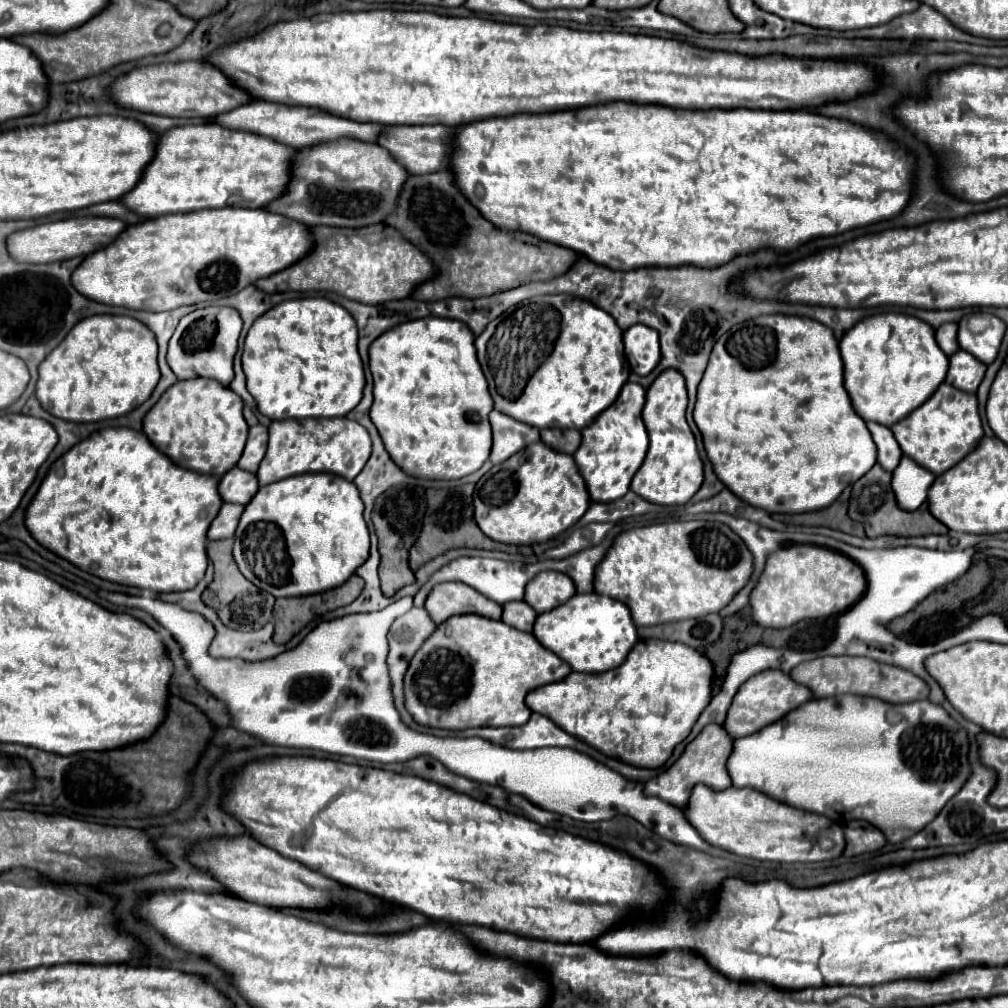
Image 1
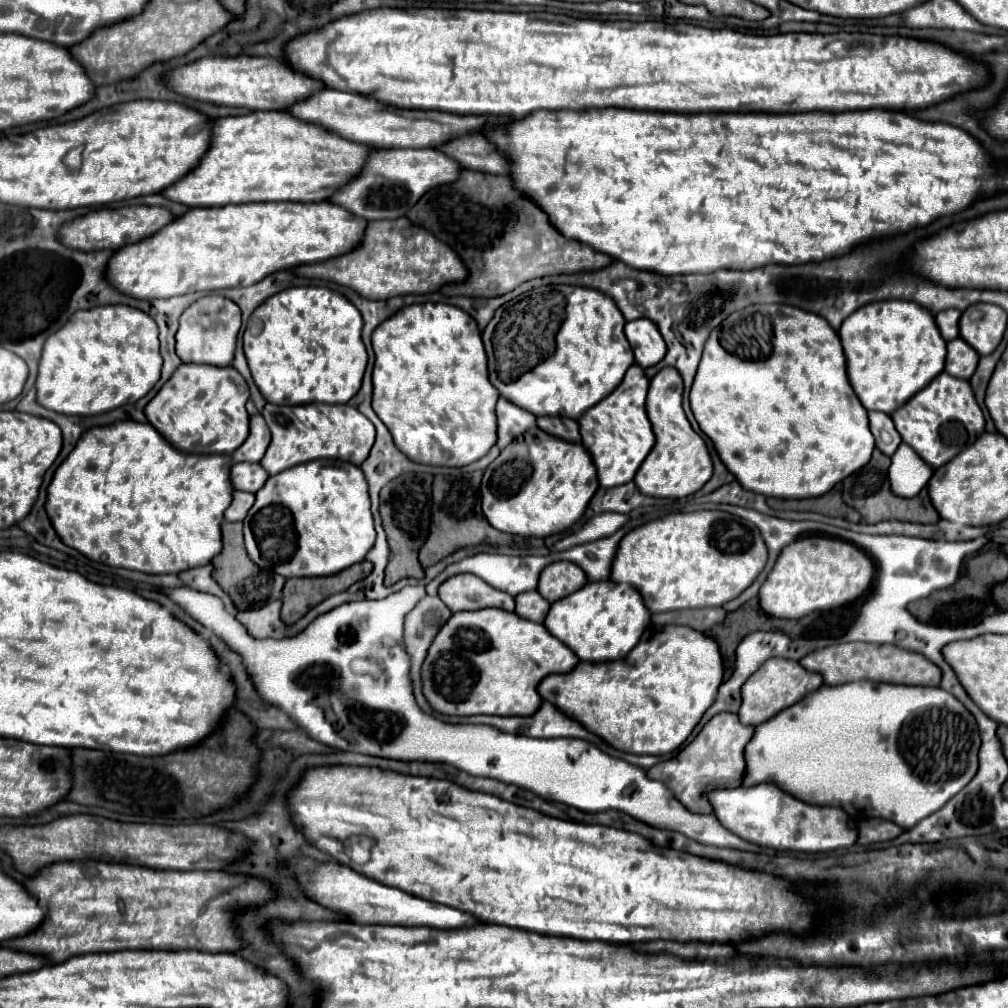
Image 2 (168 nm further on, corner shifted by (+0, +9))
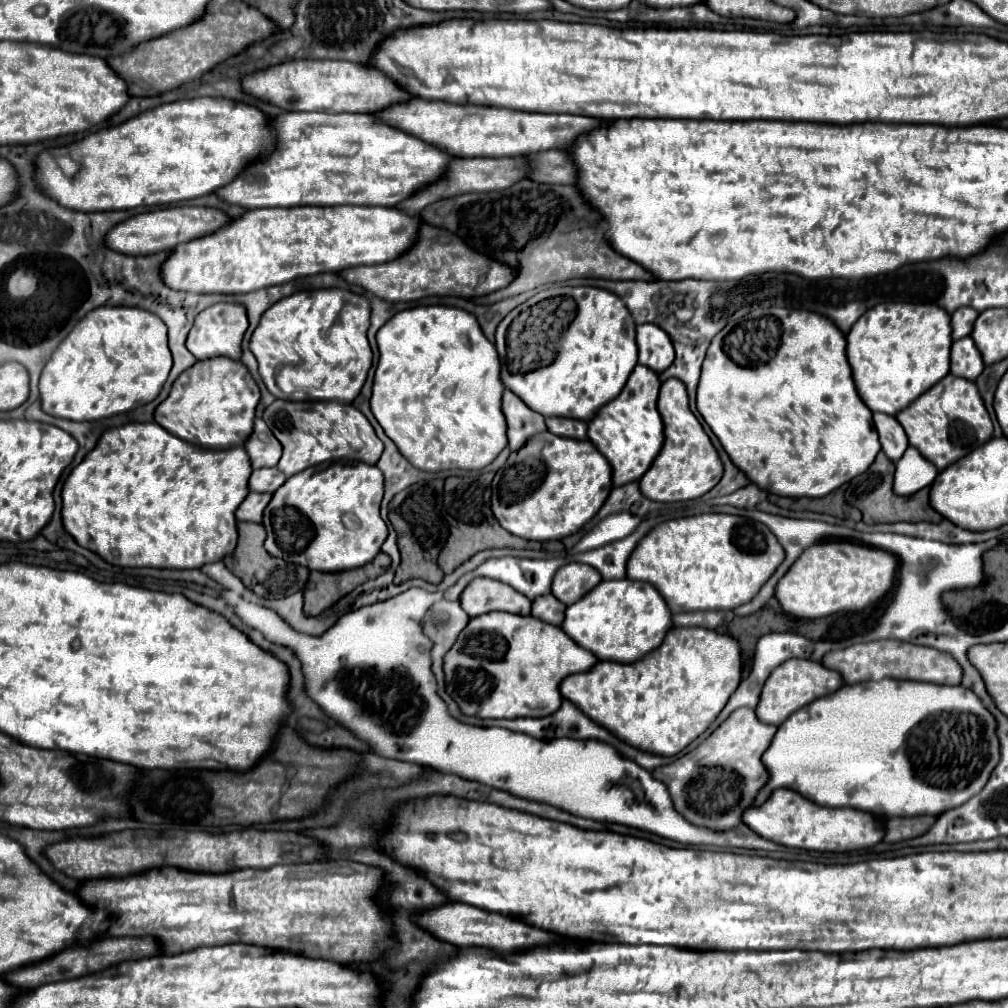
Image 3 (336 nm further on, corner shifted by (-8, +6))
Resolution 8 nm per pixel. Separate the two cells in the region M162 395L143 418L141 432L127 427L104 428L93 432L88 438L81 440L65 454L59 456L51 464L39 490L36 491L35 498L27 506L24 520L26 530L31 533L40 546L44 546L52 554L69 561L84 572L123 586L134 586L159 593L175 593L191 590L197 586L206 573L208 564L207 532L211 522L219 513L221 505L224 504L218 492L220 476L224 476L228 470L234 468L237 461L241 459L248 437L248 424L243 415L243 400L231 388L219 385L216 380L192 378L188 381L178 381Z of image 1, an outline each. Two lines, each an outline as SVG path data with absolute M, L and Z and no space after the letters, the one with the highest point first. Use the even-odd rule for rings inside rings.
M208 378L178 381L162 395L142 421L142 432L156 449L176 465L211 477L224 476L237 465L248 437L239 395Z
M104 428L51 464L25 510L25 526L40 546L93 576L152 592L184 592L197 586L206 573L207 532L224 504L218 492L219 480L176 465L142 431Z

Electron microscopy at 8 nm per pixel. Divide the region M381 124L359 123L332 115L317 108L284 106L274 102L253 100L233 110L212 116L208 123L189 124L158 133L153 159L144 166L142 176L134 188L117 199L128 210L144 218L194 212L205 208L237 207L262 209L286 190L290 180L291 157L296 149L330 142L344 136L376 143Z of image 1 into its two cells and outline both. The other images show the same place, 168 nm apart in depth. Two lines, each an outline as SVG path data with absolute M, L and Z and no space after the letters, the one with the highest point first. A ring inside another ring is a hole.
M253 100L247 104L236 106L233 110L212 116L209 122L224 126L230 130L250 131L250 134L258 134L271 138L275 142L283 143L292 148L304 148L323 142L330 142L344 136L357 138L364 142L376 143L379 133L382 131L381 124L372 122L359 123L346 118L332 115L317 108L305 106L284 106L274 102Z
M208 122L158 133L153 159L134 188L117 199L144 218L194 212L205 208L262 209L286 190L296 148L250 131L230 130Z

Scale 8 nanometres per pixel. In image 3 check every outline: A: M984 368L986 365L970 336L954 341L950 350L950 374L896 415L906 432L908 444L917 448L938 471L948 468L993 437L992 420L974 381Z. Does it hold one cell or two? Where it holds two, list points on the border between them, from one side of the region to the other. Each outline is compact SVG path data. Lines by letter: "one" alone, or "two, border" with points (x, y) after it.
A: two, border (950, 374), (962, 377), (973, 381)

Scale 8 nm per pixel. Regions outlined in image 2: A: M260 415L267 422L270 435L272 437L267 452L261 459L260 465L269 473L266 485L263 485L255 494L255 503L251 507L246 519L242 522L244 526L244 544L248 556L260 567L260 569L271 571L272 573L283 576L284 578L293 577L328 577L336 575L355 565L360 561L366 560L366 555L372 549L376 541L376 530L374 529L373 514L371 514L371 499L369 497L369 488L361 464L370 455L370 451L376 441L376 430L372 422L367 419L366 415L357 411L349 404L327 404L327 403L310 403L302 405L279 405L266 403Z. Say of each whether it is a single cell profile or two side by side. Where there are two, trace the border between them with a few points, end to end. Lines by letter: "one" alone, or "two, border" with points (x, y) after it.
A: two, border (360, 466), (336, 458), (315, 459), (295, 464), (270, 476)

